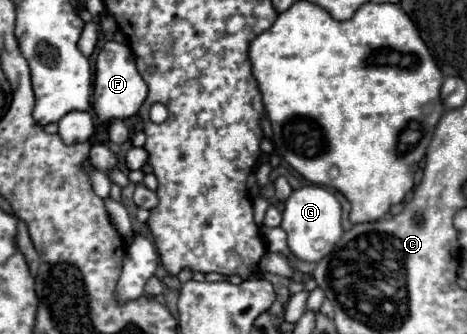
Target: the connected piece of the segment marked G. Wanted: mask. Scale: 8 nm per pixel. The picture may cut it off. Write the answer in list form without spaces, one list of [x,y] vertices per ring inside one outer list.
[[[307,184],[299,190],[293,190],[289,200],[285,202],[283,210],[283,222],[281,228],[287,232],[287,242],[289,250],[305,262],[319,262],[333,250],[333,246],[339,242],[343,236],[343,226],[341,226],[341,204],[339,200],[323,186]]]

